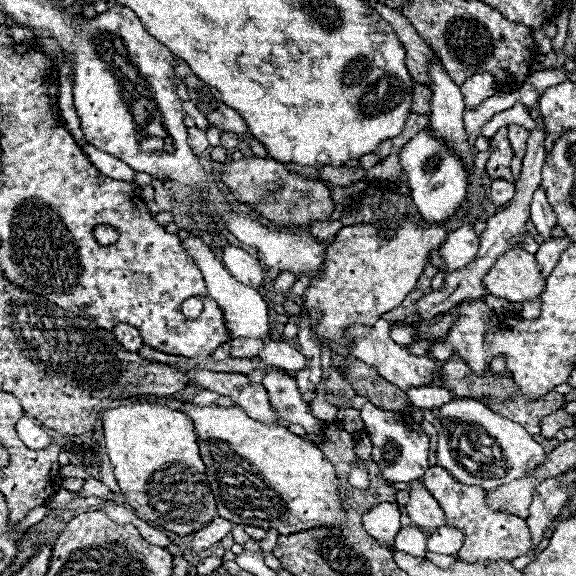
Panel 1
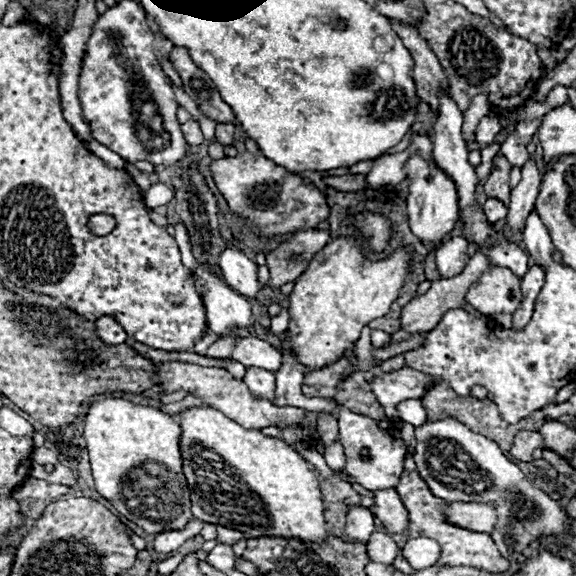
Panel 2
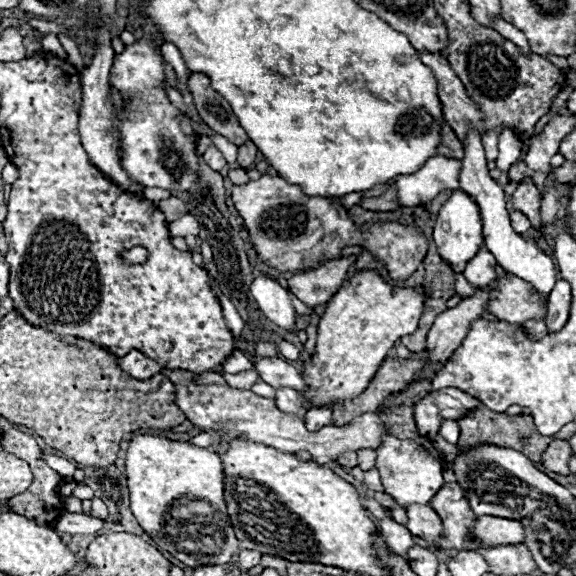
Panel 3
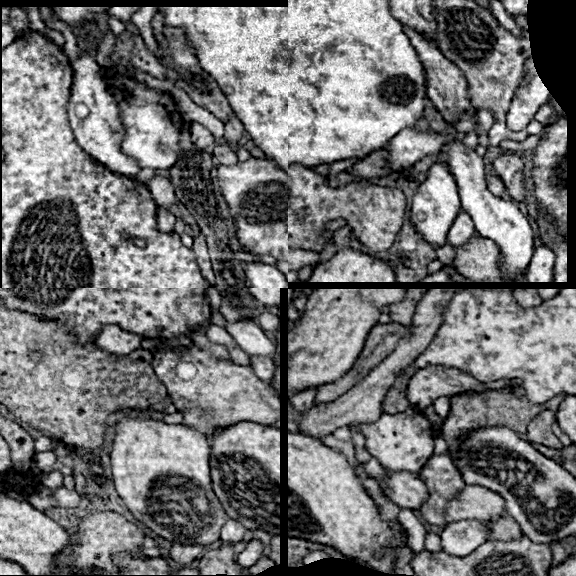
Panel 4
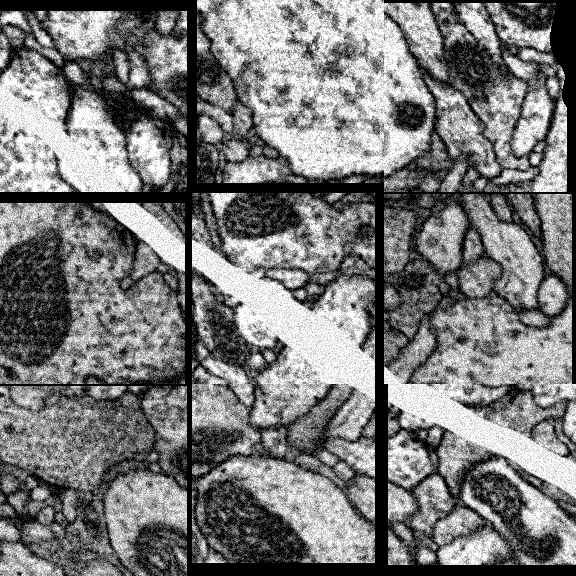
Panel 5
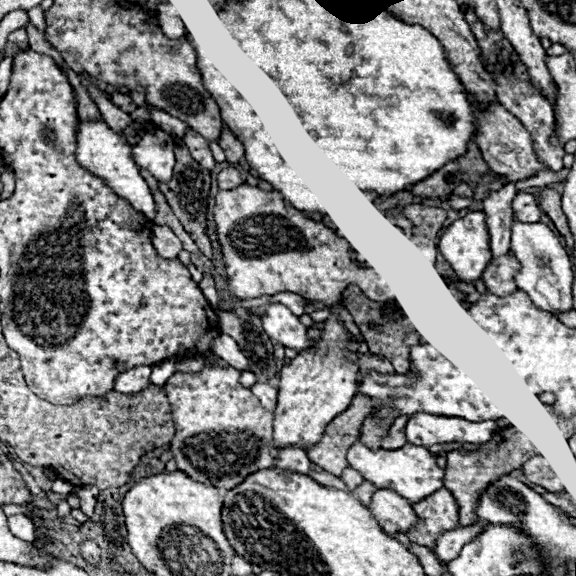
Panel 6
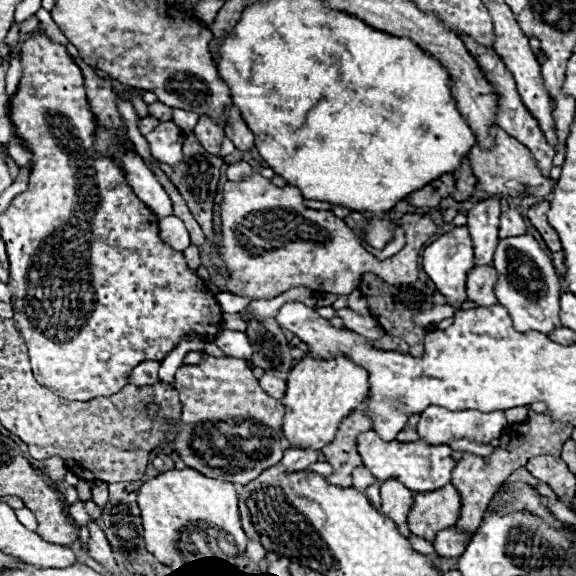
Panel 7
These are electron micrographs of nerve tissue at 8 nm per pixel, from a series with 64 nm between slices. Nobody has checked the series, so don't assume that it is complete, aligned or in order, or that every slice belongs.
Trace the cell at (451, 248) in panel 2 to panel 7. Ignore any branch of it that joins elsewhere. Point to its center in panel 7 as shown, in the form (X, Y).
(483, 221)

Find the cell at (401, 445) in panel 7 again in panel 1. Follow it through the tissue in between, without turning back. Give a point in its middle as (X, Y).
(400, 449)

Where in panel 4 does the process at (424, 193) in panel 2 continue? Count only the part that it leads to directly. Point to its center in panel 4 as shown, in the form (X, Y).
(434, 208)

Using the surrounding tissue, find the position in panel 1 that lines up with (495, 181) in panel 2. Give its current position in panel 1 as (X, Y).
(500, 165)

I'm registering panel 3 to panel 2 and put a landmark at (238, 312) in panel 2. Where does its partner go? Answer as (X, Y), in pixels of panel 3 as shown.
(268, 337)

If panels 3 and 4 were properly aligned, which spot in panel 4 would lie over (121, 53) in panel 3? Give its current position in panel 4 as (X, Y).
(108, 35)

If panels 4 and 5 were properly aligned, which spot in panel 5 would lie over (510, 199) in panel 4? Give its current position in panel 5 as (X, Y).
(520, 223)

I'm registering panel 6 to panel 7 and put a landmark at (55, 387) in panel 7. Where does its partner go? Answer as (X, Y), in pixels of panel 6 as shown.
(45, 395)

